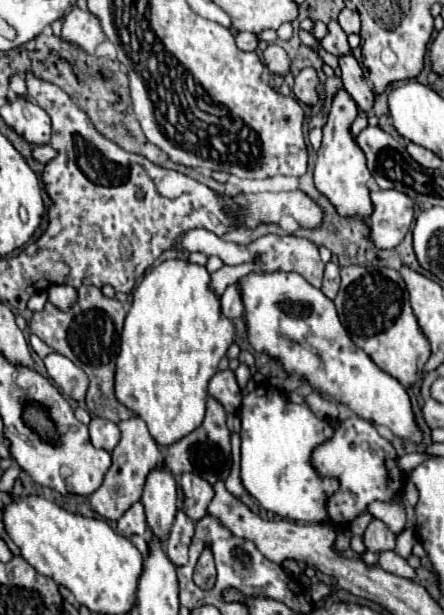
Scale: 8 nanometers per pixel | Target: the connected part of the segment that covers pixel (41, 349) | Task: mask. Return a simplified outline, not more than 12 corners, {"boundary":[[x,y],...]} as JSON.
{"boundary":[[30,337],[30,347],[44,359],[54,349],[48,347],[40,337]]}

